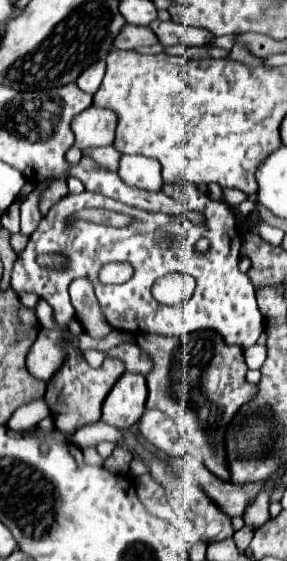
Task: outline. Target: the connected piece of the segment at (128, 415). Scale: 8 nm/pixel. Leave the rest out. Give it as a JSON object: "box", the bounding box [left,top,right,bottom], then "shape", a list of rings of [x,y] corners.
{"box":[102,372,146,428],"shape":[[[124,372],[102,404],[102,420],[116,428],[130,428],[146,408],[146,380],[142,374]]]}

